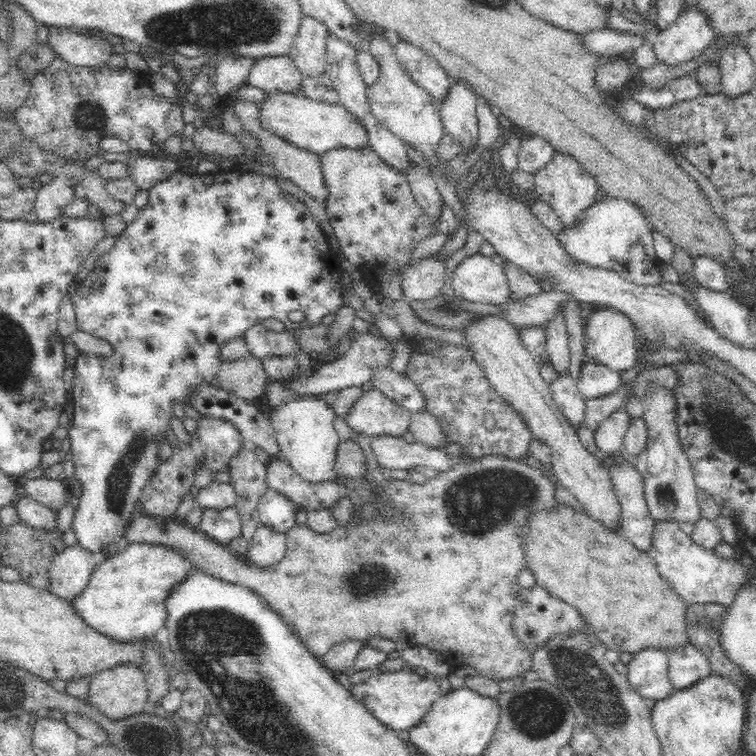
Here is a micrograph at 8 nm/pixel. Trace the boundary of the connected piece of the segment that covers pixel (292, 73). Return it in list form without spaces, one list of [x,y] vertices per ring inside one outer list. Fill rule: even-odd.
[[[289,55],[253,59],[246,78],[247,85],[272,92],[296,92],[300,69]]]

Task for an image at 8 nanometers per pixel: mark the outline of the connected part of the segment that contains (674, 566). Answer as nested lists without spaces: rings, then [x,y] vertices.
[[[659,520],[652,532],[652,542],[648,548],[650,556],[660,573],[676,587],[676,591],[688,603],[716,603],[734,606],[738,594],[748,586],[746,580],[747,563],[741,556],[732,559],[720,558],[713,549],[704,549],[691,541],[691,536],[682,531],[677,520]]]

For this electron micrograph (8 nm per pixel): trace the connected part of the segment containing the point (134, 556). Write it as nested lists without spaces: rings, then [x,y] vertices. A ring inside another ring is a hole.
[[[126,541],[120,552],[100,560],[90,584],[74,603],[92,627],[110,637],[130,640],[152,636],[160,628],[166,627],[166,620],[170,616],[168,598],[196,572],[201,572],[198,563],[178,547]]]

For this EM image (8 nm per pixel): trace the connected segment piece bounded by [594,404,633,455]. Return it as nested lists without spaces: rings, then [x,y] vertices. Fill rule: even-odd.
[[[626,404],[620,405],[606,420],[600,428],[594,431],[596,443],[602,449],[602,454],[607,455],[622,449],[622,437],[632,422],[632,414],[626,408]]]

